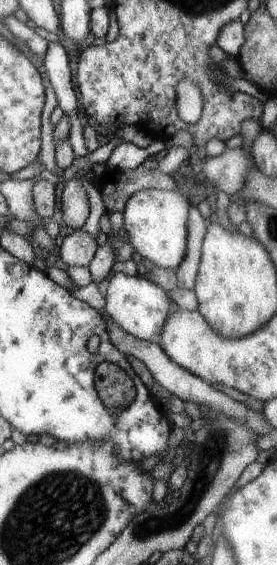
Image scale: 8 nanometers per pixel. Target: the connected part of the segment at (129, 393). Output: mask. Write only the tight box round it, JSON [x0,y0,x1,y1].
[93,361,135,413]

